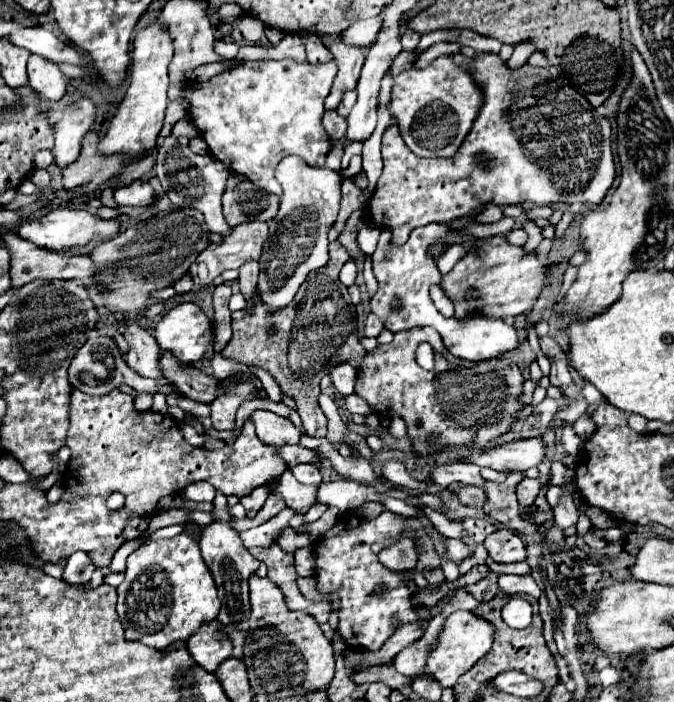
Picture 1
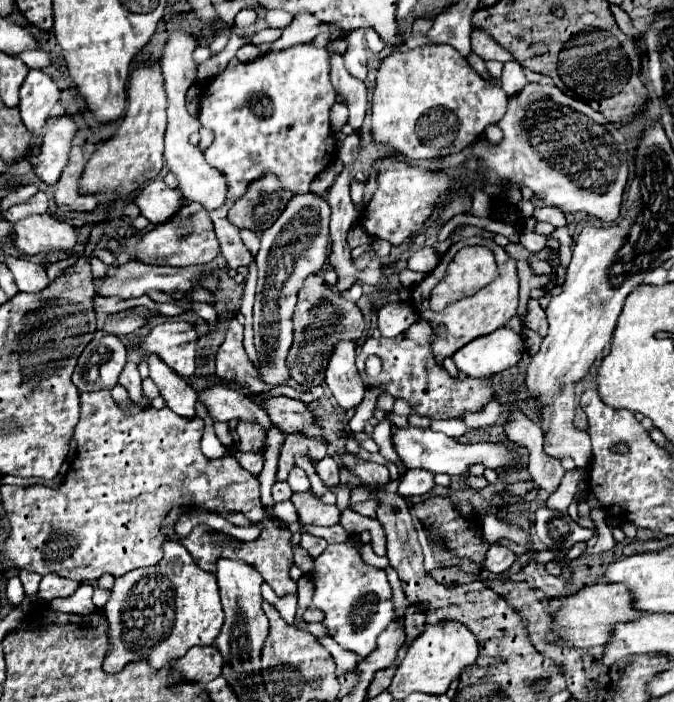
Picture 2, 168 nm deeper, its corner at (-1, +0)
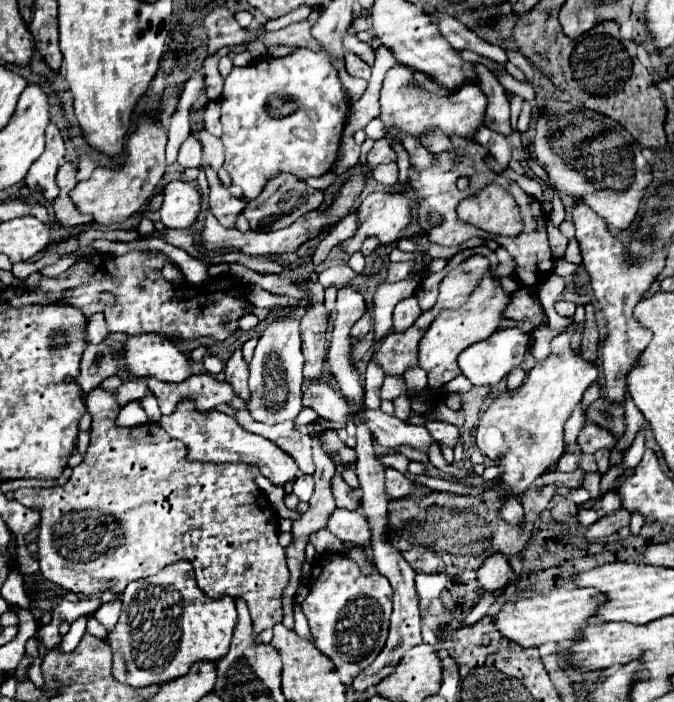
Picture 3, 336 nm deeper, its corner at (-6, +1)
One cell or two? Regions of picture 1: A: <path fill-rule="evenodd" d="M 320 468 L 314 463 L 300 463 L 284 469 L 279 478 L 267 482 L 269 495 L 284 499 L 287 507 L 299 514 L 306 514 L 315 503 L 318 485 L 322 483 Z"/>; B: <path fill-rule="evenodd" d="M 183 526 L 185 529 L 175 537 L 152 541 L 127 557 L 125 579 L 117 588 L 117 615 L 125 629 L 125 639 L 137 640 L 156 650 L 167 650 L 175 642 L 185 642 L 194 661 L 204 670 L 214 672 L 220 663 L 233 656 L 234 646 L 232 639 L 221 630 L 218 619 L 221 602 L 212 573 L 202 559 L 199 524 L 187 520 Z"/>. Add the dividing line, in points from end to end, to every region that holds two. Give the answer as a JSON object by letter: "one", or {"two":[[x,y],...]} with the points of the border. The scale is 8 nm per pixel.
{"A":{"two":[[291,468],[292,475],[300,482],[316,486]]},"B":{"two":[[217,618],[205,621],[184,641]]}}

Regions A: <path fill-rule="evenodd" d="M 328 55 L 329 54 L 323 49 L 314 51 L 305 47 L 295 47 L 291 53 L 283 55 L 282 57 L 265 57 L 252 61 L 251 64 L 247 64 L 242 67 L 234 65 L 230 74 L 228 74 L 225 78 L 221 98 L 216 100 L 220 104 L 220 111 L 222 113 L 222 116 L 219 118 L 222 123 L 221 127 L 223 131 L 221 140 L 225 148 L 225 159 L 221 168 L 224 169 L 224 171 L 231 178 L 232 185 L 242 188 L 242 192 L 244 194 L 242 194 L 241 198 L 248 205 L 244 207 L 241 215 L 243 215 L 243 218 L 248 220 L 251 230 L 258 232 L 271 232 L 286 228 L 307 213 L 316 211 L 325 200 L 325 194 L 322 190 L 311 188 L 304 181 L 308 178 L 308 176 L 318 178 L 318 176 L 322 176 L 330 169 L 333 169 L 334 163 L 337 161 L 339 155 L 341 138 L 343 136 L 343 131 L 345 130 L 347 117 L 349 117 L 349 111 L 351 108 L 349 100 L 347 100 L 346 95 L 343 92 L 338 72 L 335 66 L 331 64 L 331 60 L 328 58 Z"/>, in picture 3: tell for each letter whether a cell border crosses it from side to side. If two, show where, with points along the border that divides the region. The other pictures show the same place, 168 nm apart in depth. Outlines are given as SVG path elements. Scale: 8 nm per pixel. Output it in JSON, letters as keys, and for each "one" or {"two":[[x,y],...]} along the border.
{"A":{"two":[[303,181],[288,171],[279,171],[248,204]]}}

